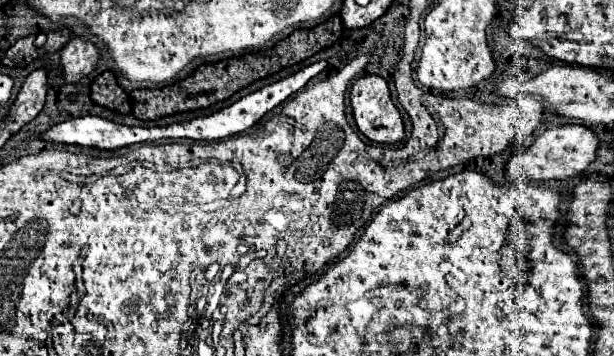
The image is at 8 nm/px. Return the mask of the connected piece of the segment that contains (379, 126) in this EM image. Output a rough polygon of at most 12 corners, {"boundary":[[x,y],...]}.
{"boundary":[[381,76],[357,78],[349,98],[359,132],[403,140],[401,114]]}

